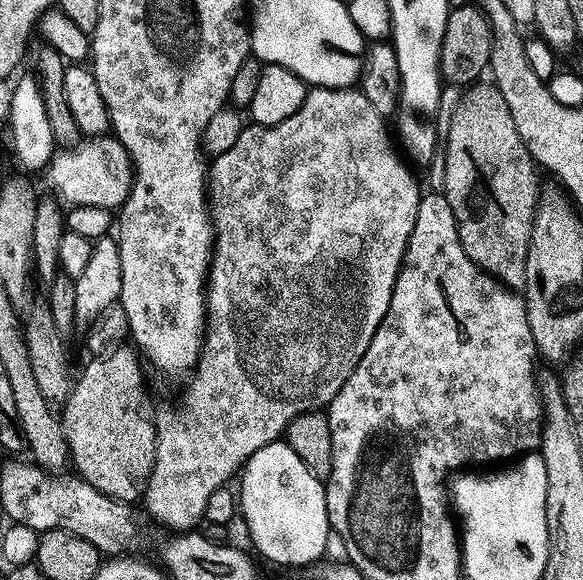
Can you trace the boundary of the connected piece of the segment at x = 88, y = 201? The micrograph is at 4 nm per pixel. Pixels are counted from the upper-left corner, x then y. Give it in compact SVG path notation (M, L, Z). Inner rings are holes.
M89 137L72 149L61 149L44 168L45 183L66 208L120 208L133 184L133 166L116 137Z

